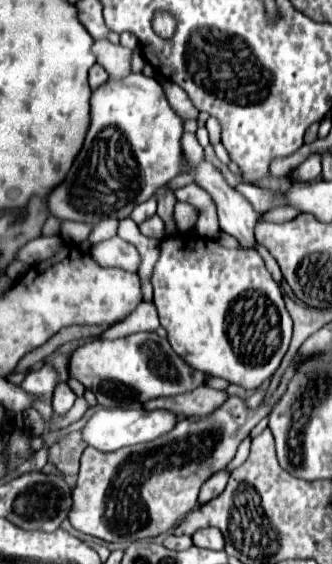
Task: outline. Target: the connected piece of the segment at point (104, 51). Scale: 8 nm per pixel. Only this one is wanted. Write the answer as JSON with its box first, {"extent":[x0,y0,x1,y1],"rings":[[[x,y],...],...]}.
{"extent":[93,40,131,80],"rings":[[[95,40],[93,54],[97,56],[97,62],[107,70],[111,80],[121,80],[131,74],[131,50],[125,46],[115,46],[105,40]]]}

